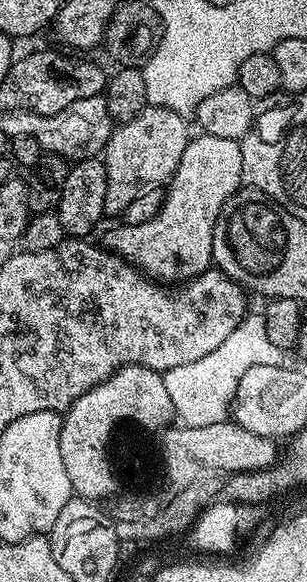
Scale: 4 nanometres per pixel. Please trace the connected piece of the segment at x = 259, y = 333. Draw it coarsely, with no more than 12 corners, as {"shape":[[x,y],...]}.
{"shape":[[264,314],[206,357],[164,372],[187,427],[226,420],[243,373],[281,365]]}

